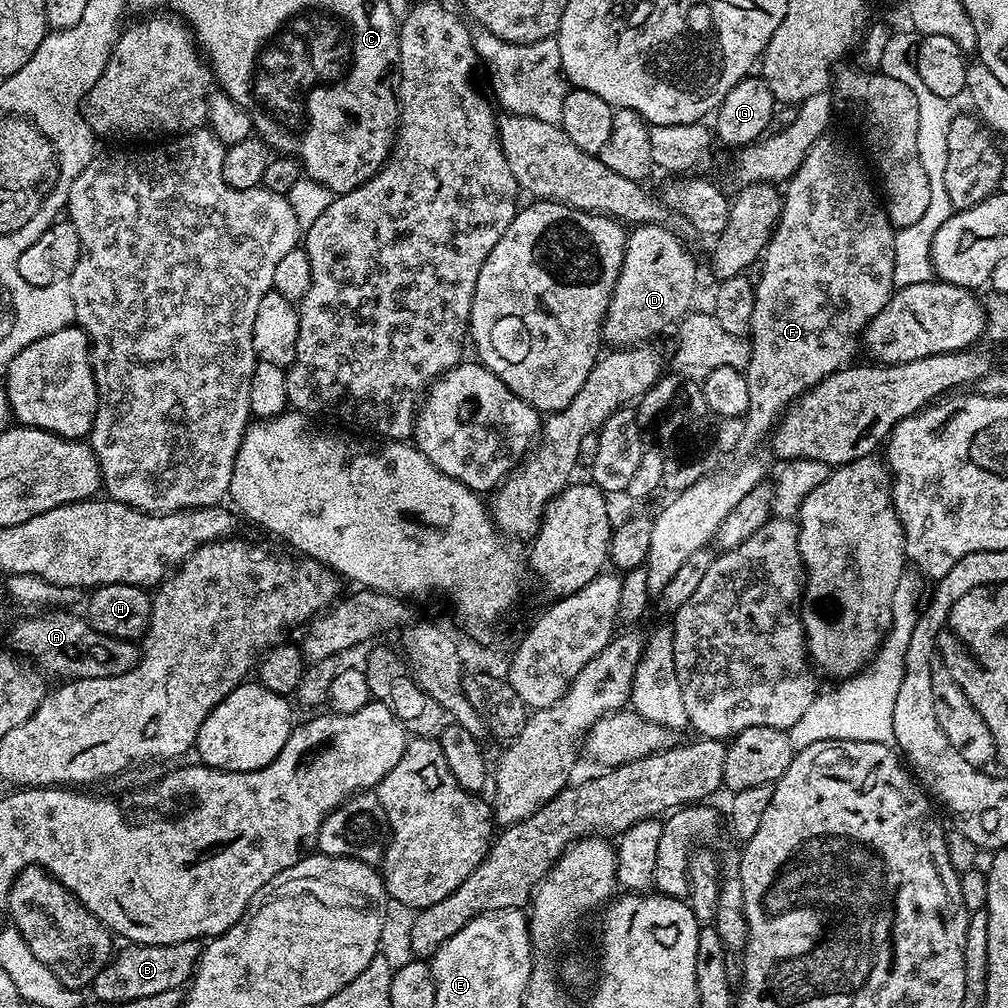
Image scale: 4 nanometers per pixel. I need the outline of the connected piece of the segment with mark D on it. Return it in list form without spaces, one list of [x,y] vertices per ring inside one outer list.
[[[642,224],[628,232],[622,270],[604,315],[605,345],[618,349],[643,344],[688,315],[696,292],[696,260],[687,247],[671,227],[662,224]]]

